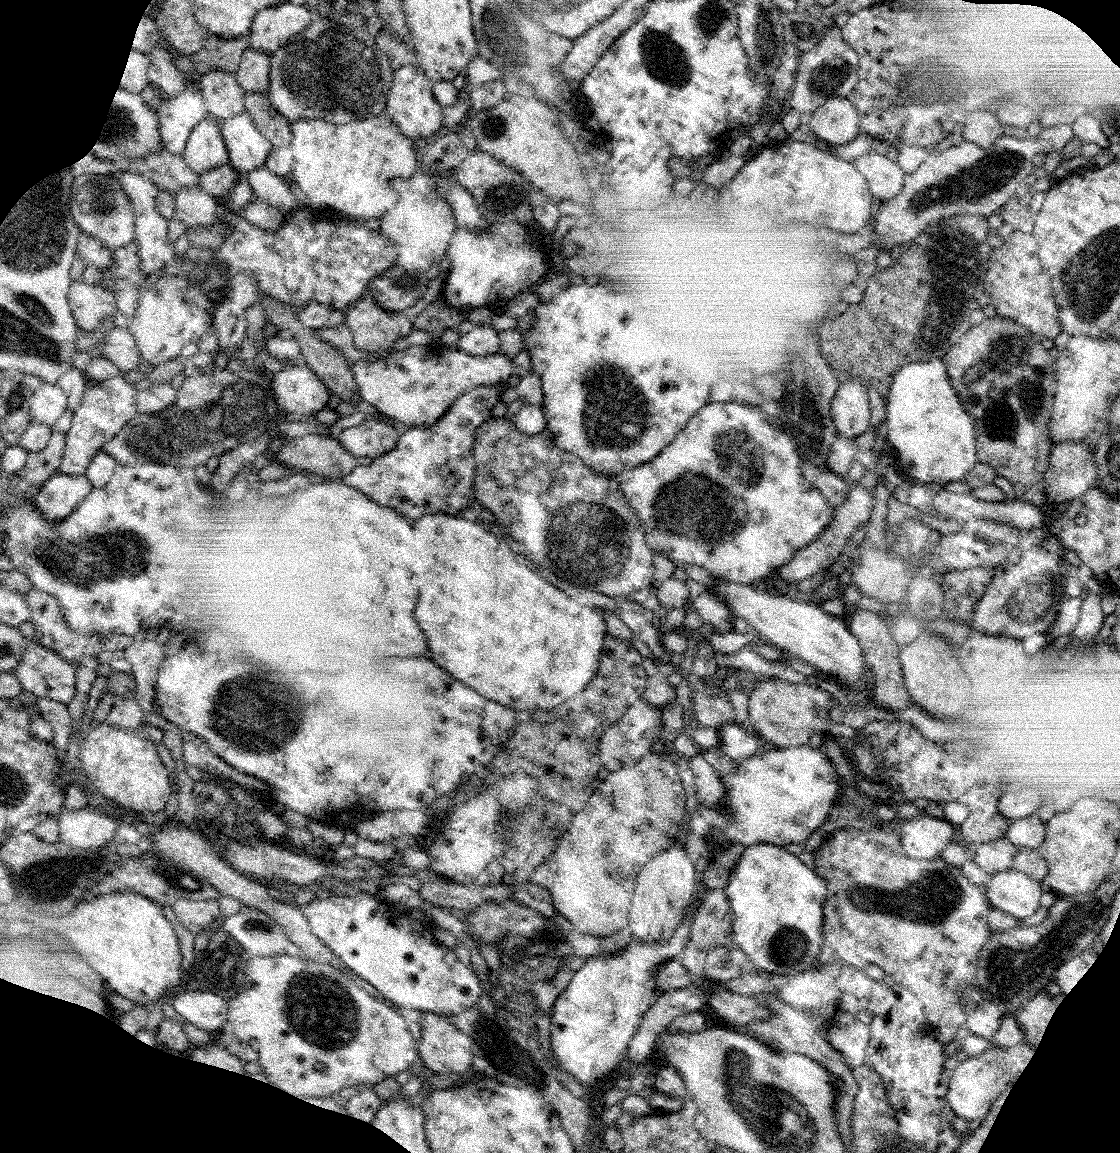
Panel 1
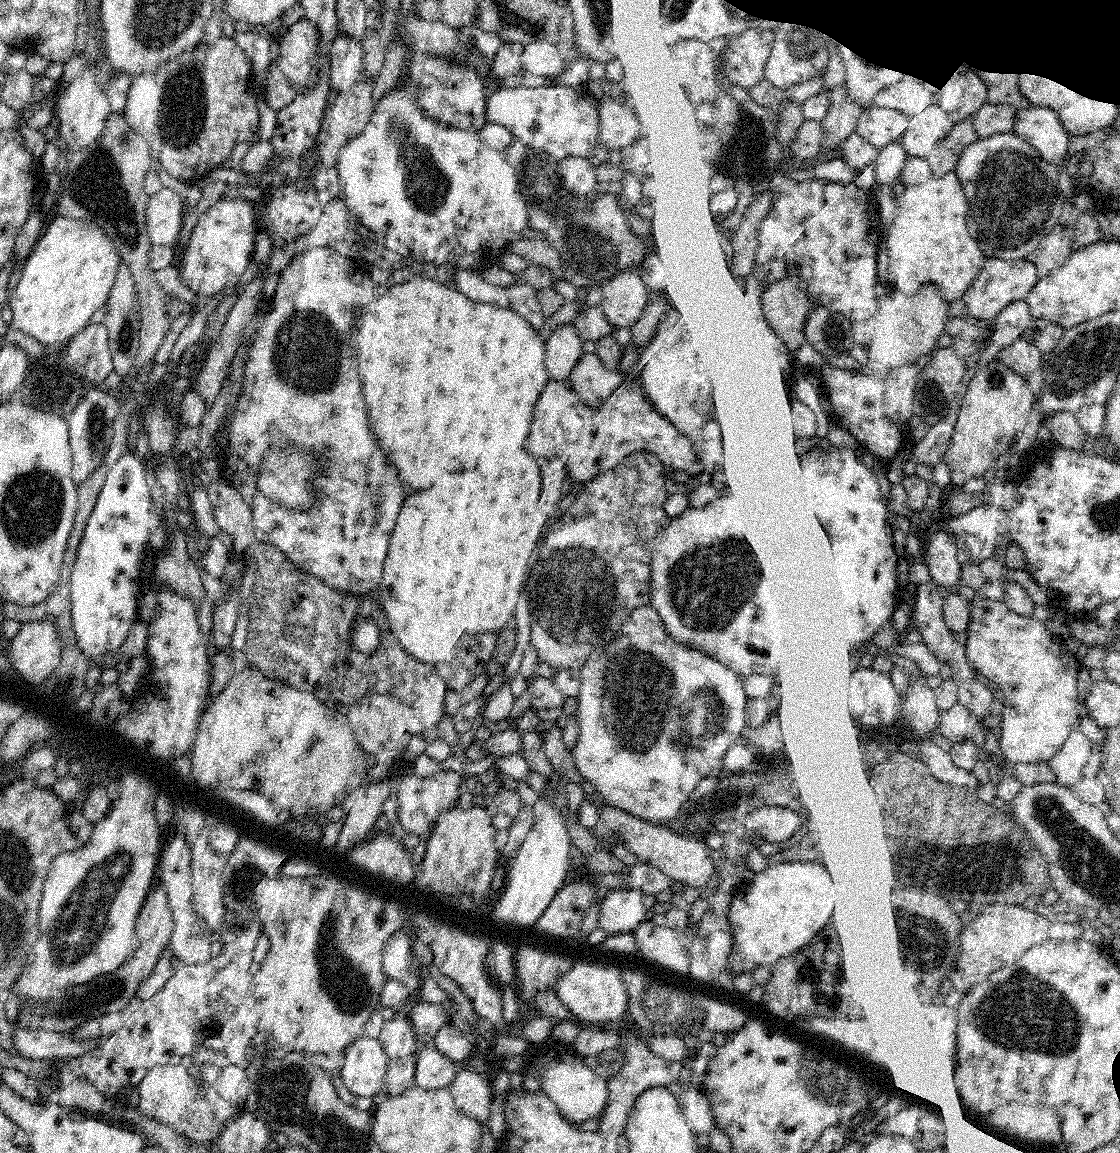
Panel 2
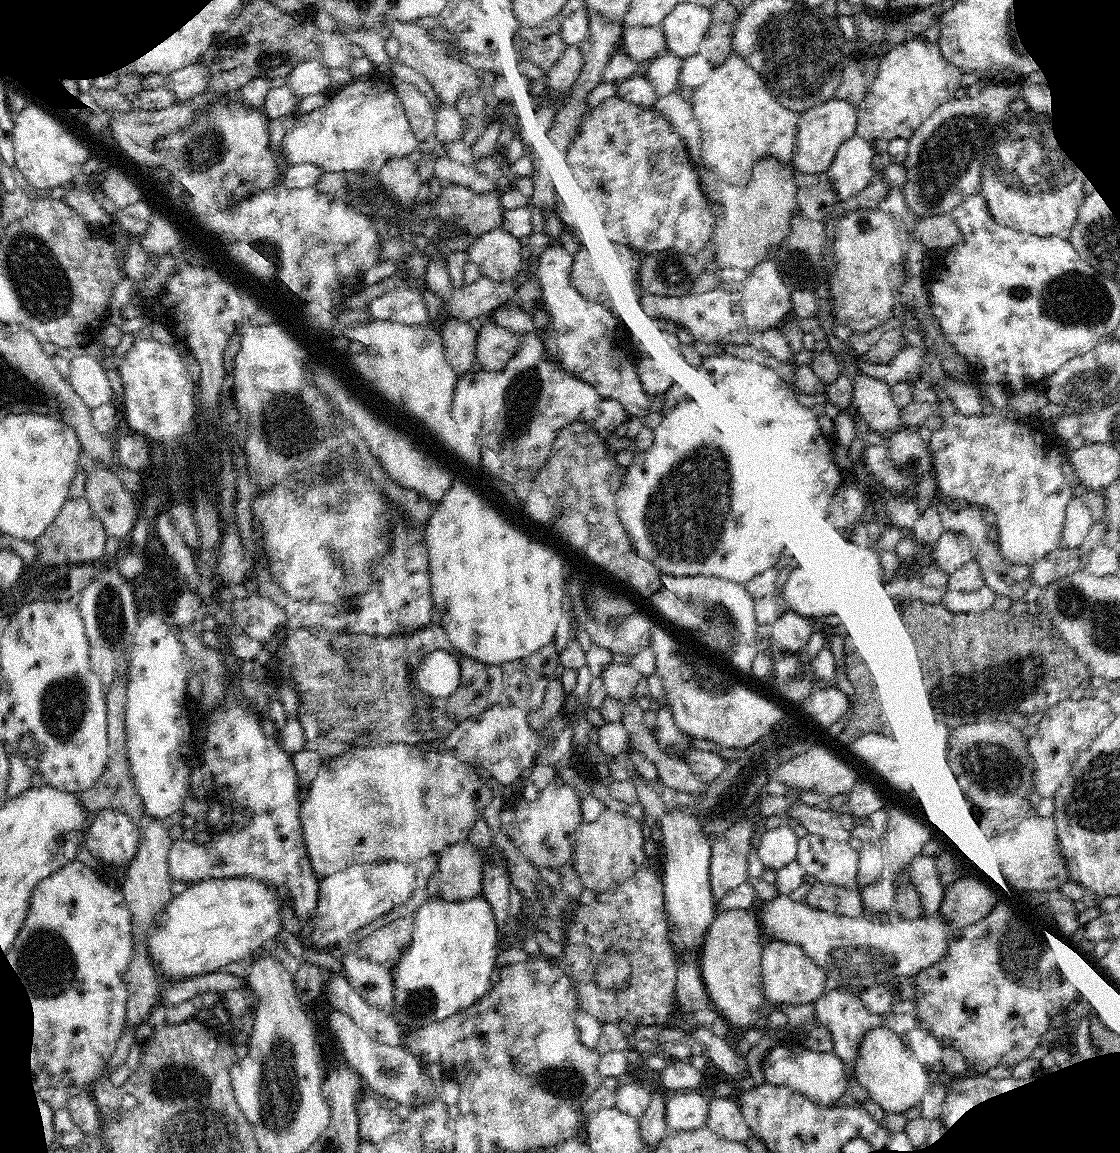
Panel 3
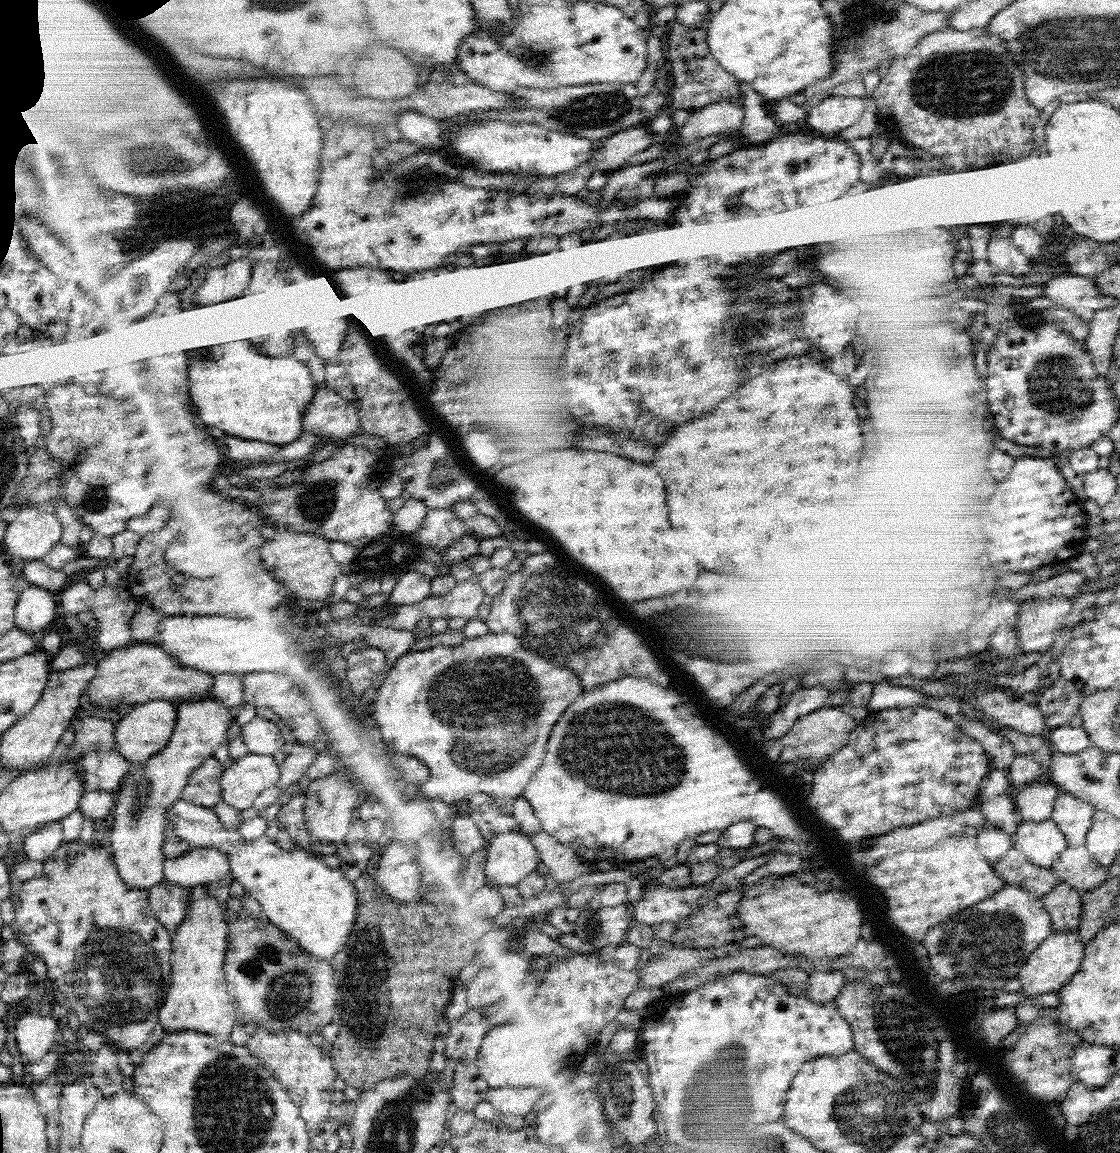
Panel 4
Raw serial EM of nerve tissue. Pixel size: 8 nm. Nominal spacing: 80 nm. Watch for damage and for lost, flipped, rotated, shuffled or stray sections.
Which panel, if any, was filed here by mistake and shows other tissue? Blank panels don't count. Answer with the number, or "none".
none

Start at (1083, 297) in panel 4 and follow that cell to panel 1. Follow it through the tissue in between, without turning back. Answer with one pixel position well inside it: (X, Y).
(9, 608)

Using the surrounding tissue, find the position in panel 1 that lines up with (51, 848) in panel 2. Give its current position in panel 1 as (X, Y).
(692, 1132)

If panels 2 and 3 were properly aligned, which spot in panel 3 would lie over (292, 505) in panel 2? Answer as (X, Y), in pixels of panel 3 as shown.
(324, 582)

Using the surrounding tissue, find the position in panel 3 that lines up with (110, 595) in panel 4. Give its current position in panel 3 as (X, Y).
(664, 1039)

